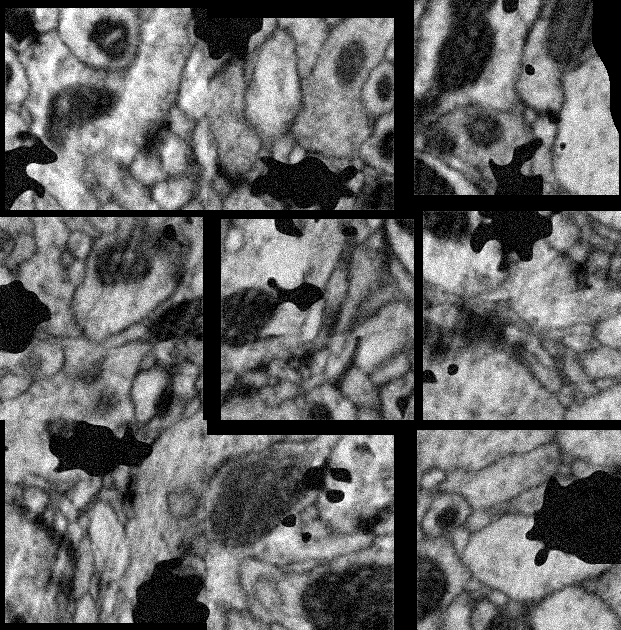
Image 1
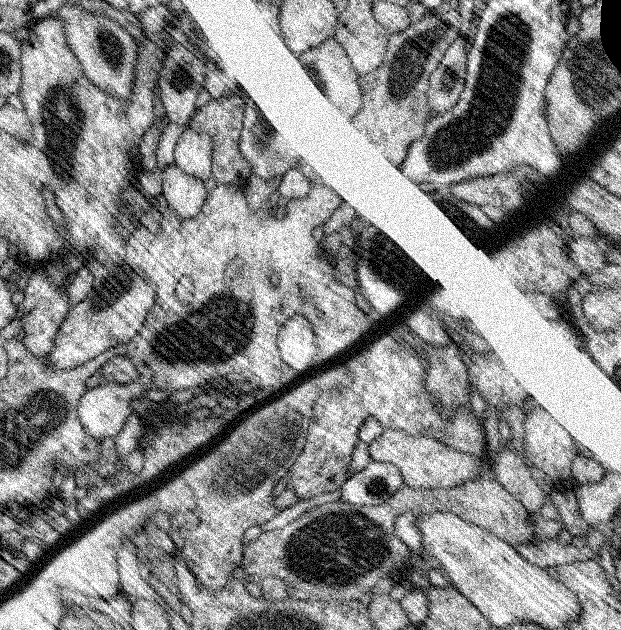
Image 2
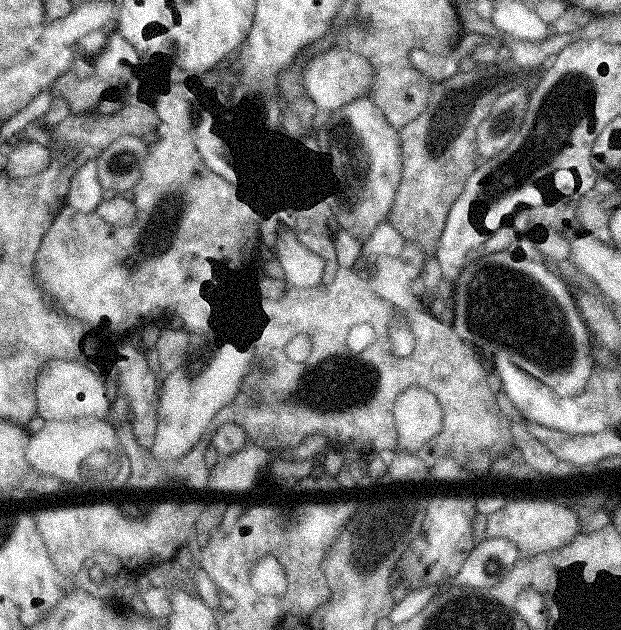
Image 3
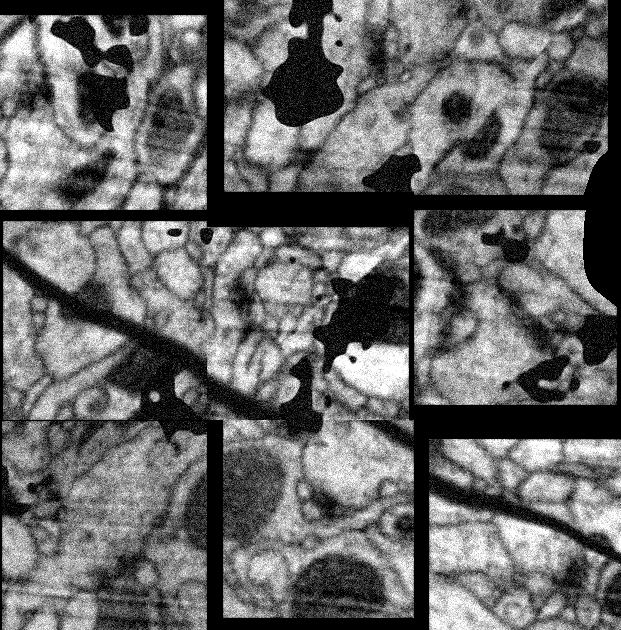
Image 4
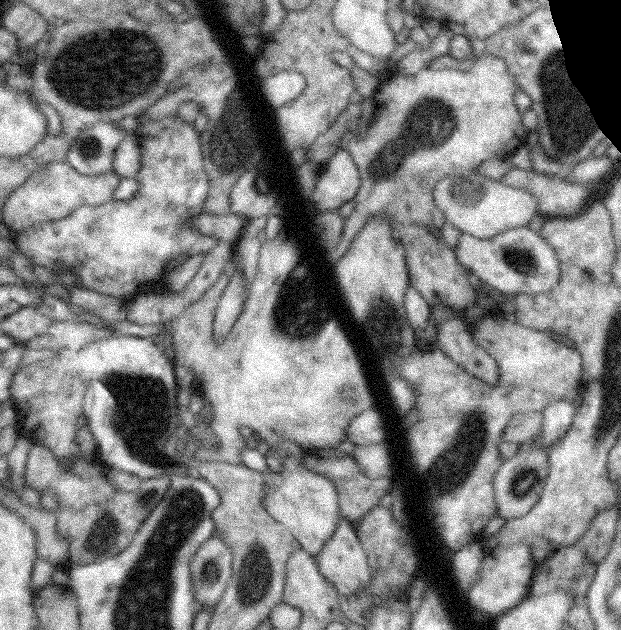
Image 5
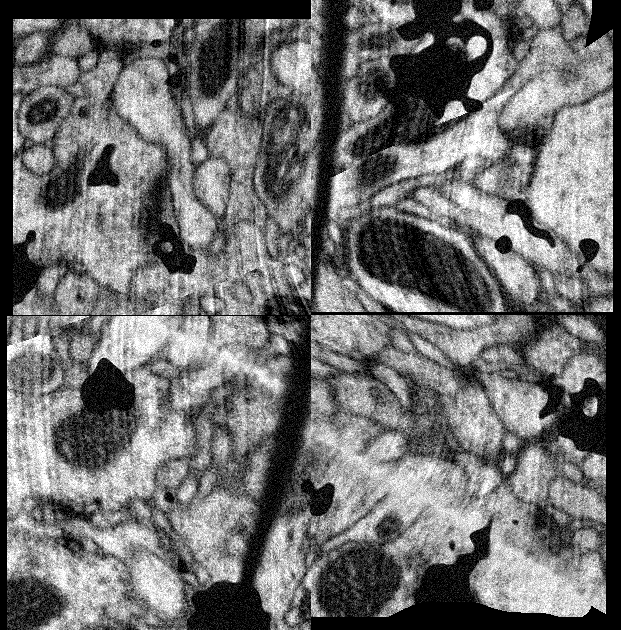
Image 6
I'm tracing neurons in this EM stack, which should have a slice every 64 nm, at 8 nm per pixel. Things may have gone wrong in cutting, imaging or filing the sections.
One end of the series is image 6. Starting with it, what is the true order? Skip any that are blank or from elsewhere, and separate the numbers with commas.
6, 3, 2, 5, 1, 4

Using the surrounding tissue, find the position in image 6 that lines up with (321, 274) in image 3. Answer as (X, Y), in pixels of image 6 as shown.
(215, 229)

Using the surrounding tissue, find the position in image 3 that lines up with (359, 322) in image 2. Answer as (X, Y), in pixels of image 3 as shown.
(484, 404)

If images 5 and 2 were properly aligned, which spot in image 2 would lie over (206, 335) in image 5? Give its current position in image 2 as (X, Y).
(315, 314)

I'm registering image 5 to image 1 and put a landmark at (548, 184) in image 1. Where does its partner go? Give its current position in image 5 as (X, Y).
(35, 512)

